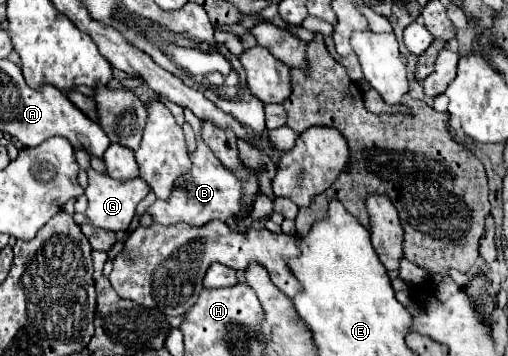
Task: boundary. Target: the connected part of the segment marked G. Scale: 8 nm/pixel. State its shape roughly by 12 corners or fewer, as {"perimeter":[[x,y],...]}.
{"perimeter":[[88,171],[88,223],[130,227],[150,193],[144,179],[114,181]]}

